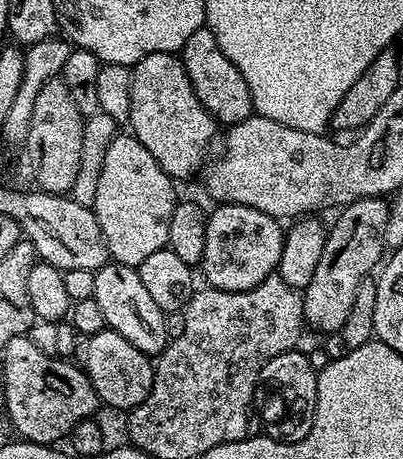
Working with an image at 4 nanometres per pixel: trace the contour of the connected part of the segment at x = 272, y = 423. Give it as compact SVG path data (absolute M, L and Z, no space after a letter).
M291 351L276 355L264 367L258 376L254 393L256 413L262 416L265 436L273 441L299 441L312 431L314 412L318 402L318 375L304 354Z

